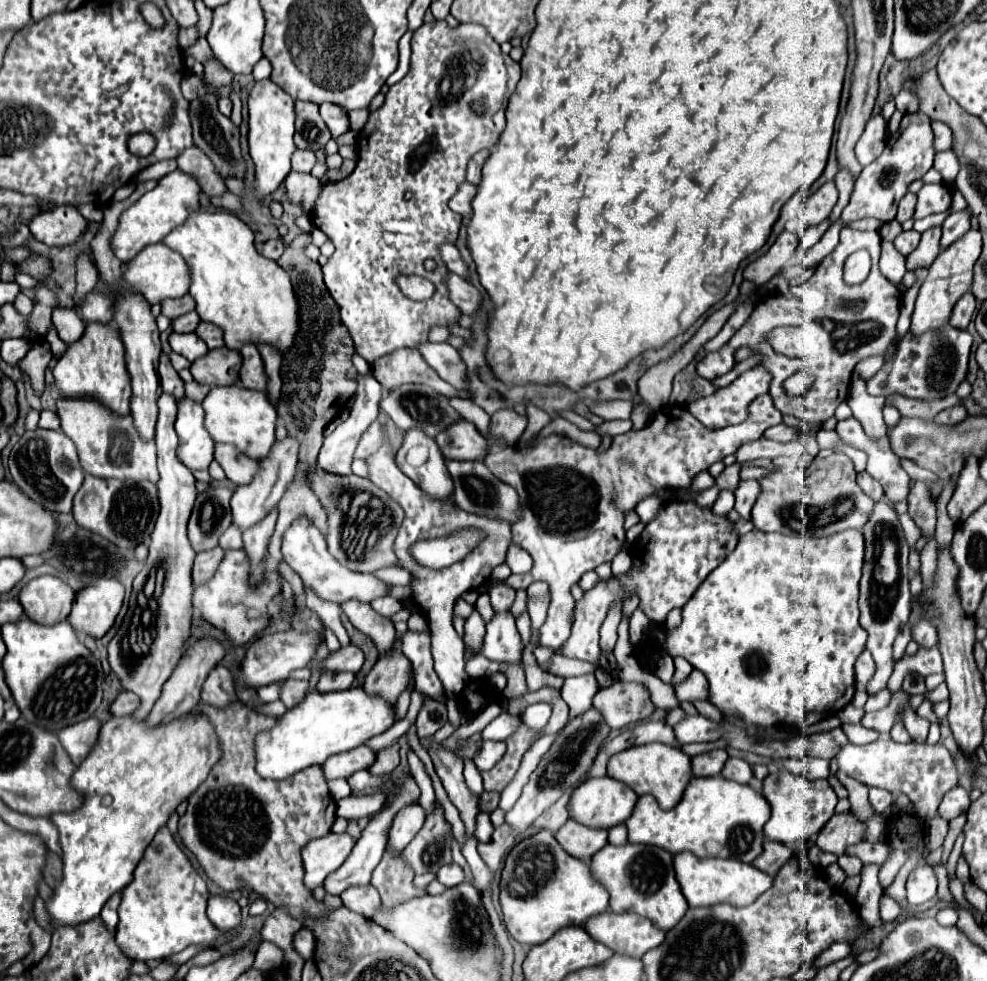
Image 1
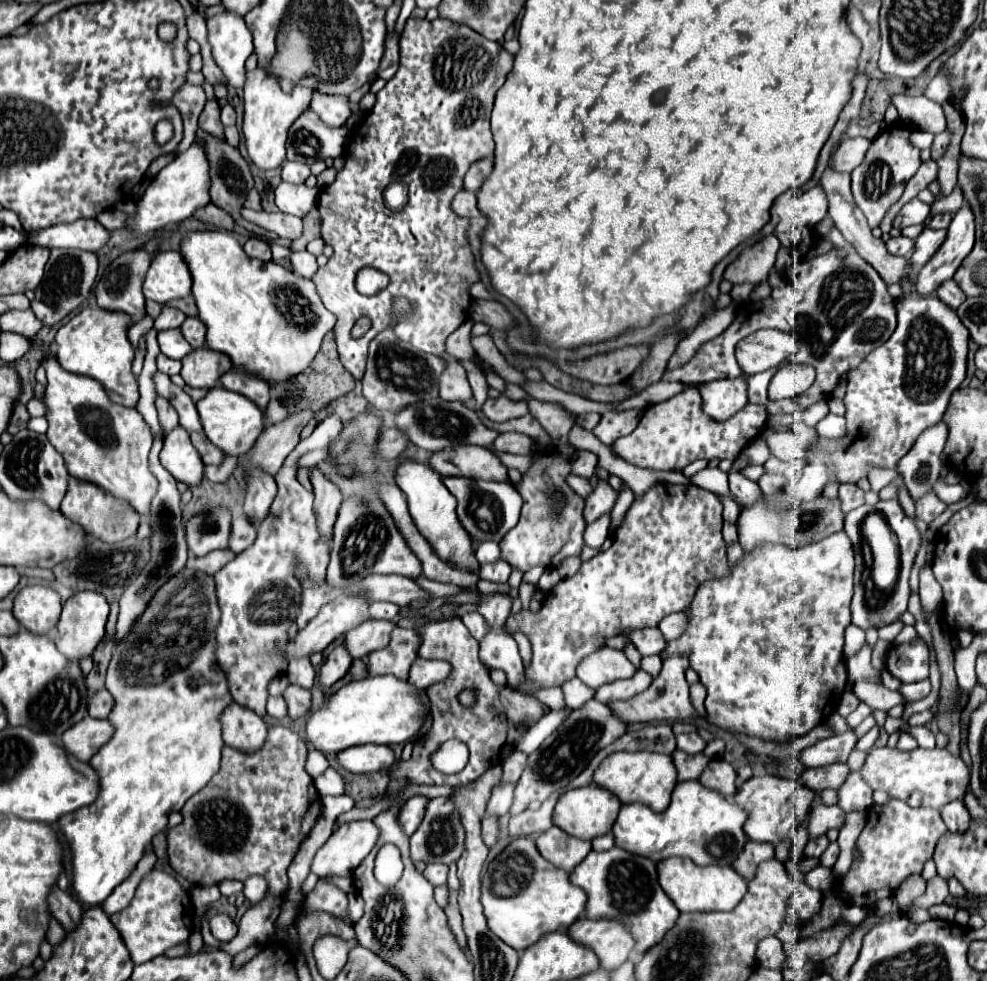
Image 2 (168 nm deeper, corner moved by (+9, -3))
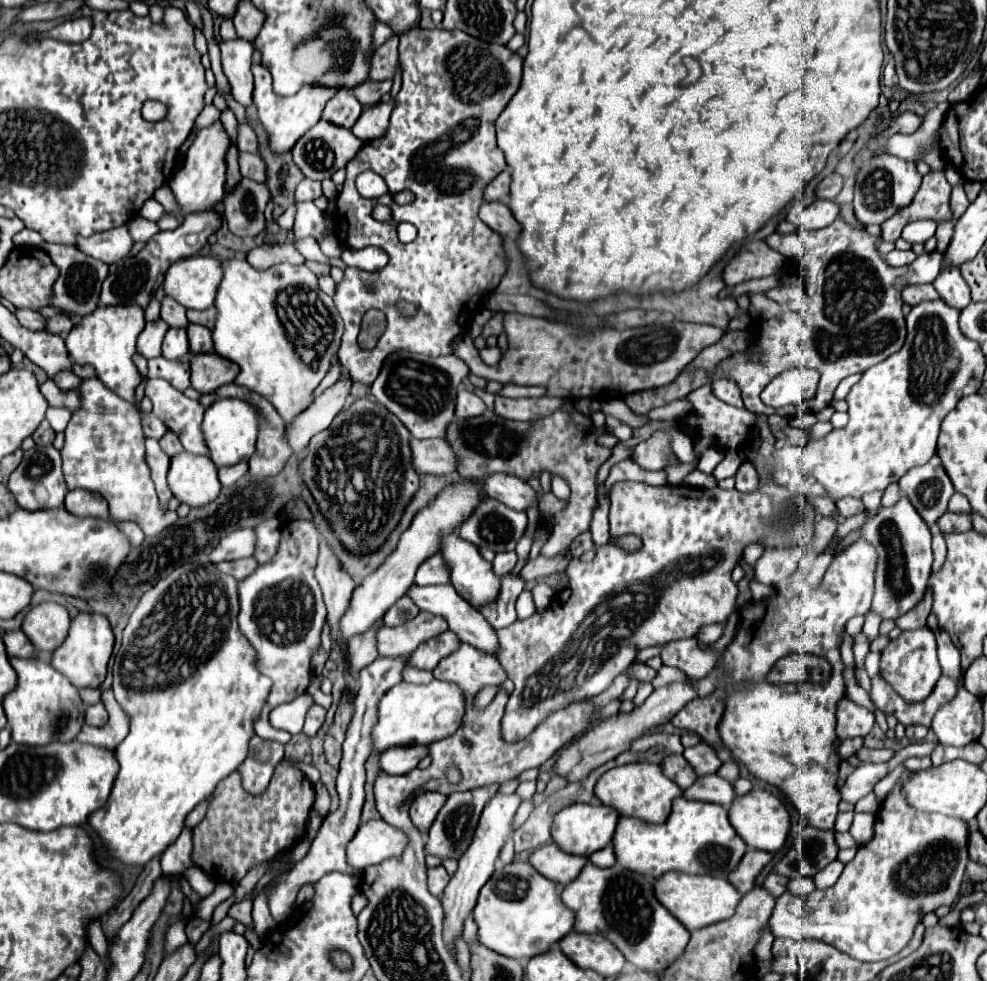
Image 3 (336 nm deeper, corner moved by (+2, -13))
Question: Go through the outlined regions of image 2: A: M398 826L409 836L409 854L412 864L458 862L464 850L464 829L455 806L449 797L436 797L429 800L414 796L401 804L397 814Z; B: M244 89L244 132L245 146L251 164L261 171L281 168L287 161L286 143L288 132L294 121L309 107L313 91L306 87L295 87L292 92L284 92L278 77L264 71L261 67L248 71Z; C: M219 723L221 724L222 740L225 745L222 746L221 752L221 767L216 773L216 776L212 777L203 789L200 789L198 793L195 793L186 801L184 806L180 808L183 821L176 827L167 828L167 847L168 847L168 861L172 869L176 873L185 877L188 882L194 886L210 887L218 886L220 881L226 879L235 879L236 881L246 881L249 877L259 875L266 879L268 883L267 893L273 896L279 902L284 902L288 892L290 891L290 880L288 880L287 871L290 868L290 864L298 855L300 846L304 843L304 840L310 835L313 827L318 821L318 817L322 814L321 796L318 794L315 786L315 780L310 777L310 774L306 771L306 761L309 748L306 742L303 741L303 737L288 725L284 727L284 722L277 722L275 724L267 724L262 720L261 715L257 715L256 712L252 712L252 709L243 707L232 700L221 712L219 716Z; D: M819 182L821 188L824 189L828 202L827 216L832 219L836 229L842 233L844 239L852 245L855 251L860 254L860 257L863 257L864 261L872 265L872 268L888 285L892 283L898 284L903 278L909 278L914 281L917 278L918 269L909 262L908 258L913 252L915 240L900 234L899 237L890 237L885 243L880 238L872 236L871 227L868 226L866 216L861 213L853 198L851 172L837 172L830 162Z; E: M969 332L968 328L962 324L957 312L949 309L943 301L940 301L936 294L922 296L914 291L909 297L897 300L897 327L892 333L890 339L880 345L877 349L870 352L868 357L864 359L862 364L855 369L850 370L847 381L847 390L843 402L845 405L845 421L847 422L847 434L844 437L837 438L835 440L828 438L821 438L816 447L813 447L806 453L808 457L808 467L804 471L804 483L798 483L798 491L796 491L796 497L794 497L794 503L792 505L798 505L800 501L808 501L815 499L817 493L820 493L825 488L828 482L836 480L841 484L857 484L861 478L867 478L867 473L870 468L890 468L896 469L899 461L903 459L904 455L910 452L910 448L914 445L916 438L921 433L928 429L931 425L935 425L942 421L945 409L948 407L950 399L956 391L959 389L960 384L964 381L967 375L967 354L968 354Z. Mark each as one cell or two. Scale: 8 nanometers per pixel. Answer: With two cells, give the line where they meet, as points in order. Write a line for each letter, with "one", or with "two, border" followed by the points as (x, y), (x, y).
A: two, border (429, 800), (426, 803), (419, 825), (410, 836)
B: one
C: two, border (267, 724), (264, 742), (255, 750), (246, 751), (230, 744), (225, 745)
D: two, border (885, 243), (884, 246), (893, 255), (904, 256), (907, 259)
E: one

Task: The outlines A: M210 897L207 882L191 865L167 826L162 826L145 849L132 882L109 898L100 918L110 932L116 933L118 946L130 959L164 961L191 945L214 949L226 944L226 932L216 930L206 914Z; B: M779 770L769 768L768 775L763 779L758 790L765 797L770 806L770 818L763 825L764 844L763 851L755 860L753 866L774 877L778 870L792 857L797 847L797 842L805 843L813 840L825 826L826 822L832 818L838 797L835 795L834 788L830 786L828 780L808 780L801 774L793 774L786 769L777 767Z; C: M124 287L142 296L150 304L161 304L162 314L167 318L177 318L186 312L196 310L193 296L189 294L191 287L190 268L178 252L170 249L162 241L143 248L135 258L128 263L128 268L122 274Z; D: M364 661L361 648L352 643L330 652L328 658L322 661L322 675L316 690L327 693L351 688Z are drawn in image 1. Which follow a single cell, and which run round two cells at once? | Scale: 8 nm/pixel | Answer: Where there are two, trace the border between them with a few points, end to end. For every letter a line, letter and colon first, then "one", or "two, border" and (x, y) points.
A: two, border (122, 891), (117, 908), (118, 922), (115, 927), (116, 932)
B: two, border (764, 841), (780, 841), (786, 845), (793, 846)
C: two, border (187, 293), (180, 297), (165, 298), (160, 303)
D: two, border (322, 673), (343, 670), (355, 673)

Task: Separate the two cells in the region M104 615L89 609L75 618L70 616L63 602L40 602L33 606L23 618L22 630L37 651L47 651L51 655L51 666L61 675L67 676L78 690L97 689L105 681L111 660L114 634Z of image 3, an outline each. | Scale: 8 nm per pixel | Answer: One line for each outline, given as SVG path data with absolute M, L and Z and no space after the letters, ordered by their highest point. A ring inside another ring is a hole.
M40 602L23 618L22 630L37 651L51 653L67 638L71 621L63 602Z
M93 609L80 612L75 618L72 618L65 641L53 651L51 666L61 675L67 676L67 679L70 679L78 690L89 687L99 688L107 676L107 663L111 660L114 648L114 634L111 628L108 619L104 615L94 612Z

